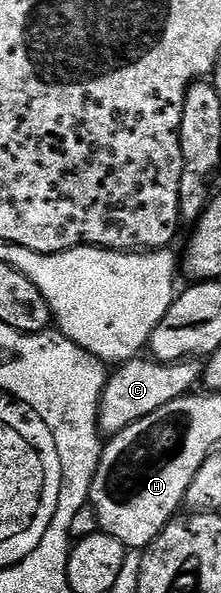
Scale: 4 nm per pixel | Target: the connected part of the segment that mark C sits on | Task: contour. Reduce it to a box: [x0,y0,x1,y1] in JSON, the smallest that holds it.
[98,359,204,435]

